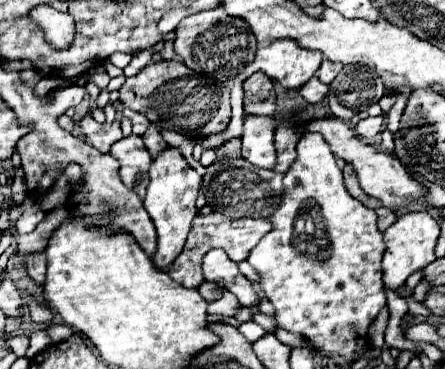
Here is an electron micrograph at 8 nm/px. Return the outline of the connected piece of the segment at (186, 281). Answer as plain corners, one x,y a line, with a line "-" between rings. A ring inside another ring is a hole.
211,212
208,216
198,214
192,222
192,230
188,234
186,246
182,254
168,268
168,274
172,280
180,282
186,288
198,288
204,282
202,258
208,250
222,248
230,256
230,260
242,262
248,258
250,250
260,242
260,238
268,234
268,230
272,230
272,224
268,222
268,218
230,218
230,216
222,216
220,212

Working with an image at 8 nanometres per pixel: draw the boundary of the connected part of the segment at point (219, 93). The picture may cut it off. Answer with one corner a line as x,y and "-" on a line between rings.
162,60
148,64
136,76
124,82
120,88
120,100
124,106
144,114
160,128
182,134
200,132
200,138
222,132
232,118
228,86
210,78
206,80
194,70
188,70
180,60

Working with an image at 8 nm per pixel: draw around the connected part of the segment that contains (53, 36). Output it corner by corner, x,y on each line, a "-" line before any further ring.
38,6
32,10
30,18
44,30
48,42
54,42
56,48
70,46
70,42
74,40
74,20
70,14
58,12
50,6

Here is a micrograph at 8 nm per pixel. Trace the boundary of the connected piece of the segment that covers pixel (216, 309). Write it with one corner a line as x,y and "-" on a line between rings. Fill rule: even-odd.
228,290
222,292
222,298
220,298
220,300
208,304
208,312
210,312
210,314
236,316
238,310
240,310
240,302
238,302
238,298
236,298
232,292
228,292

